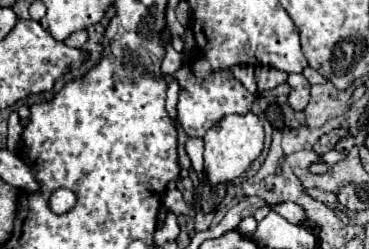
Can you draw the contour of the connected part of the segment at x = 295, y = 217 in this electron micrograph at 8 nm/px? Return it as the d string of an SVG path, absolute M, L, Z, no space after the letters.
M292 201L288 203L280 203L278 207L274 207L282 217L286 217L290 223L294 225L302 225L306 221L306 213L304 209L300 209L300 205L292 205Z

